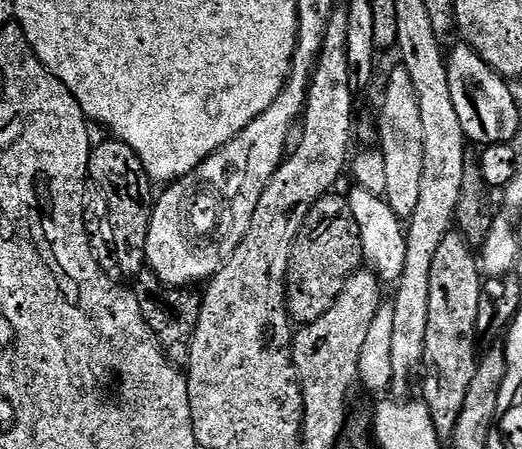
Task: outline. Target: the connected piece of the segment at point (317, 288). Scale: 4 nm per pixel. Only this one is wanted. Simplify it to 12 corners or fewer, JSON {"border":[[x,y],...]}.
{"border":[[343,194],[310,209],[288,262],[288,314],[318,321],[365,262]]}

